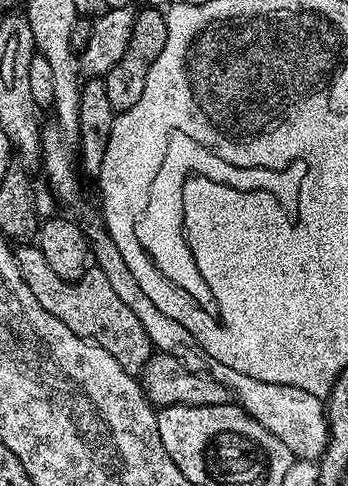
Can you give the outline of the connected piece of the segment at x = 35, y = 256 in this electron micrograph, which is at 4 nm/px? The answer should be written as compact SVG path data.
M35 243L18 246L17 260L29 291L37 295L37 303L41 303L49 315L61 319L73 335L109 351L109 355L113 355L127 373L142 374L153 356L151 340L149 335L145 335L145 327L141 327L141 319L137 319L137 315L133 315L133 311L129 311L126 303L113 292L109 279L105 279L105 271L91 267L79 281L66 281L53 271L53 267L49 267L49 263L45 263L45 255Z

